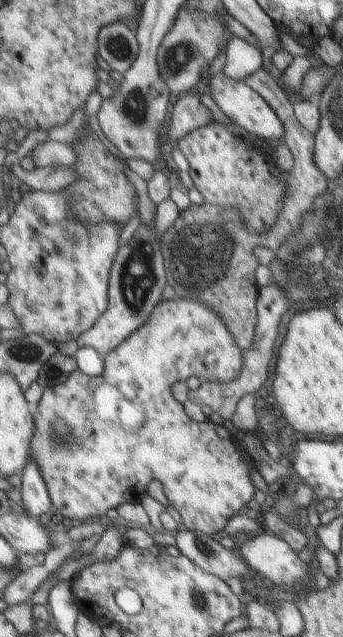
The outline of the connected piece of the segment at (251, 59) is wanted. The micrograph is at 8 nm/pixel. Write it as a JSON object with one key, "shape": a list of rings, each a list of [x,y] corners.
{"shape":[[[231,35],[225,44],[223,75],[240,81],[252,74],[262,63],[259,48],[237,36]]]}

